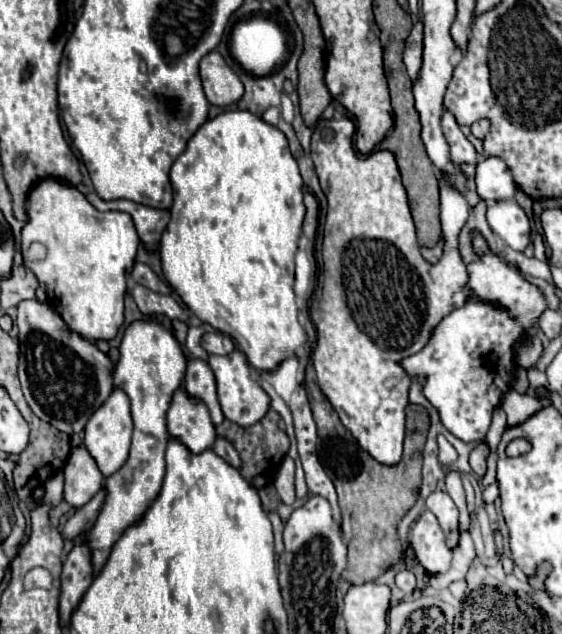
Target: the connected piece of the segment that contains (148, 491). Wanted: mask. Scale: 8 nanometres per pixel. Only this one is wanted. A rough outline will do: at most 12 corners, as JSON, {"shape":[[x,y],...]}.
{"shape":[[133,322],[115,386],[131,400],[129,460],[105,478],[85,542],[97,576],[157,498],[167,410],[187,358],[159,322]]}

